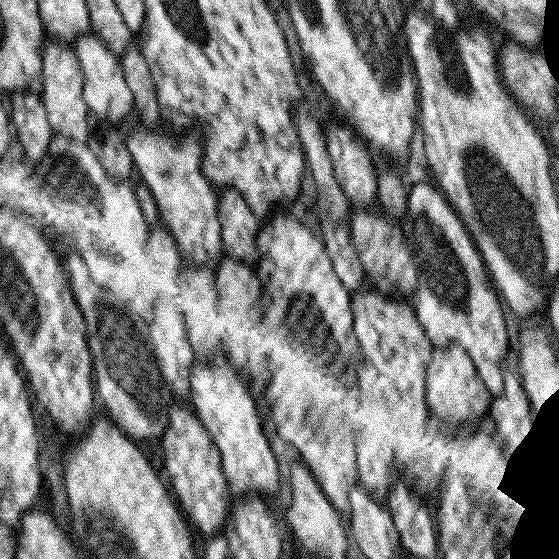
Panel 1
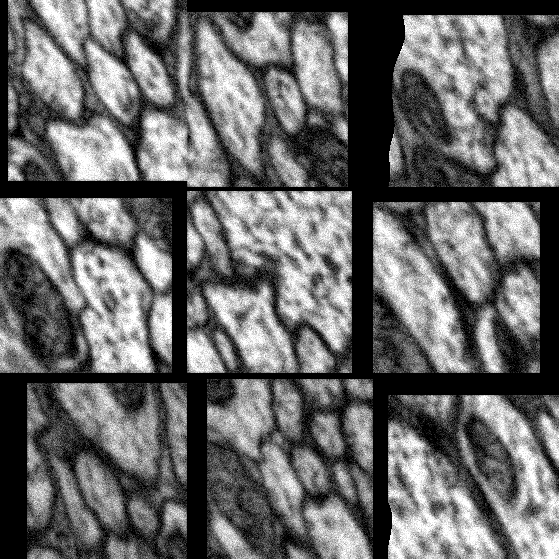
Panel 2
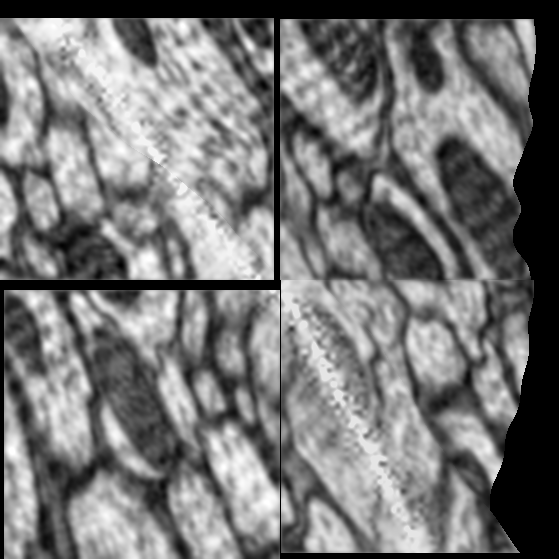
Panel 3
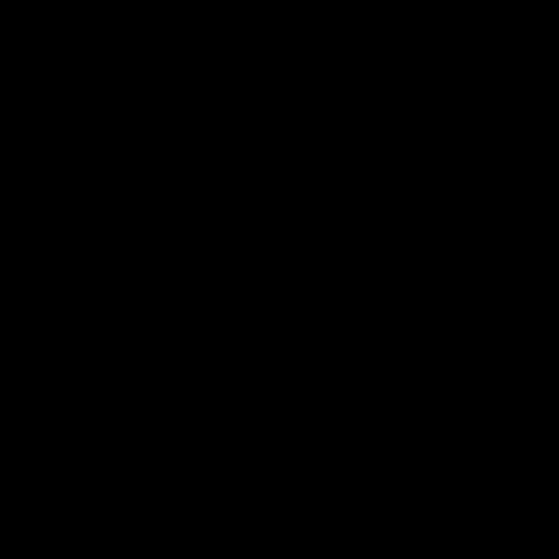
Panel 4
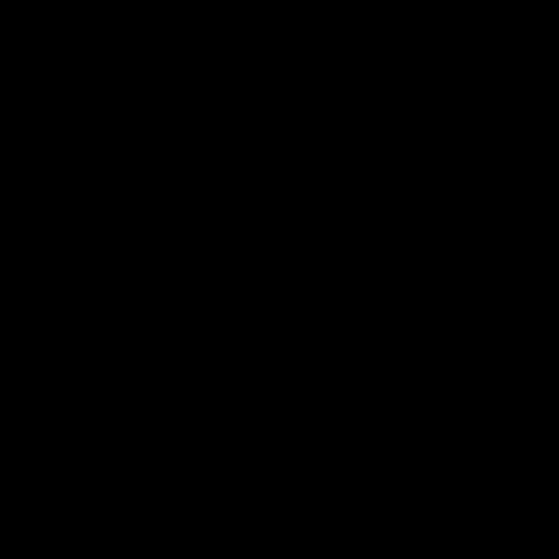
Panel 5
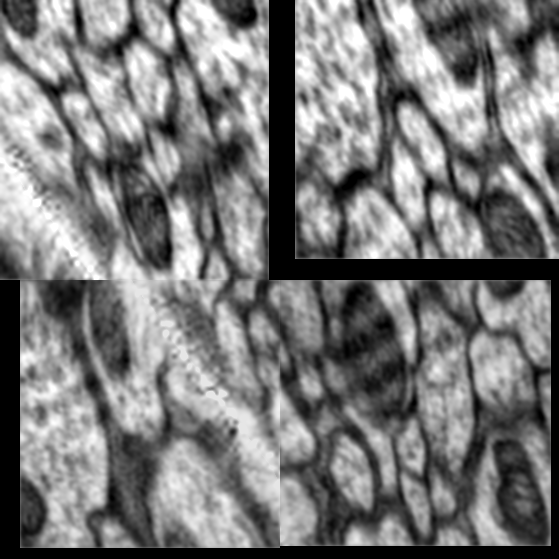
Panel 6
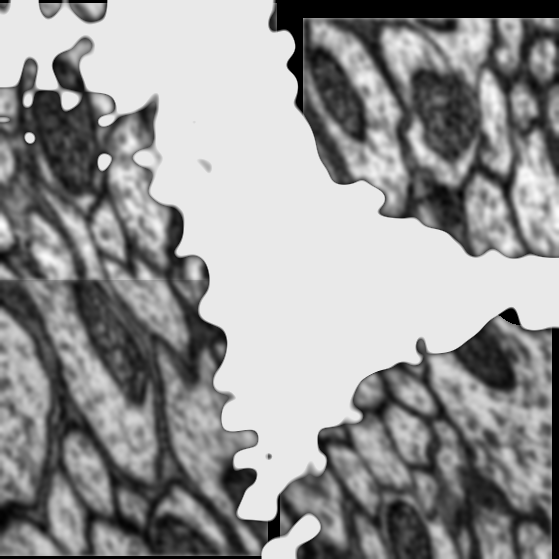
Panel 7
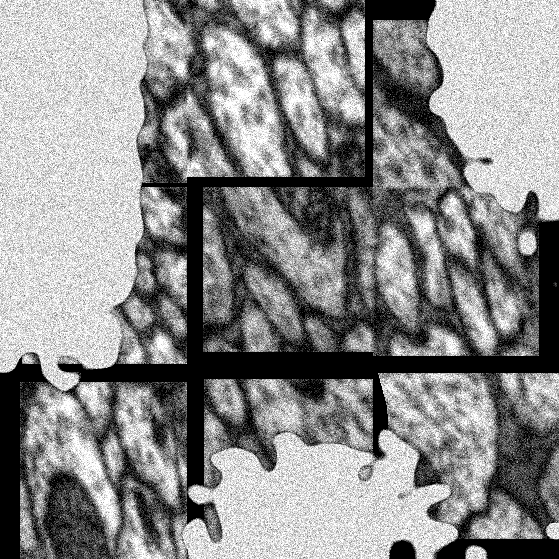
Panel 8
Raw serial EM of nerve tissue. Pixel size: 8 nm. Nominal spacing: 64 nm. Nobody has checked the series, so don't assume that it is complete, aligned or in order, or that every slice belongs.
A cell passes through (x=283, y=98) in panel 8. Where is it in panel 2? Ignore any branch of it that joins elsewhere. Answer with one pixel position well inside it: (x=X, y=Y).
(x=290, y=107)

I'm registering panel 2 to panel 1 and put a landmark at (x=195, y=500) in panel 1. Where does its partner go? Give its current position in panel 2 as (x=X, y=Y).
(x=461, y=266)

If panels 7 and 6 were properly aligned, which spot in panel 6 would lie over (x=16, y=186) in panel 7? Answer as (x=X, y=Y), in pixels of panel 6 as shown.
(x=326, y=412)

